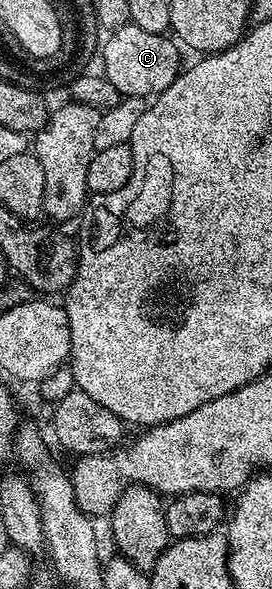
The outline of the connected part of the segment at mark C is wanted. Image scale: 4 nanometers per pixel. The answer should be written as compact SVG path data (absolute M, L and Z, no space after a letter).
M130 24L112 31L106 38L109 39L106 40L105 47L101 46L99 50L100 69L124 97L152 99L171 88L183 69L181 54L177 51L178 43L165 34L143 32L143 28Z

